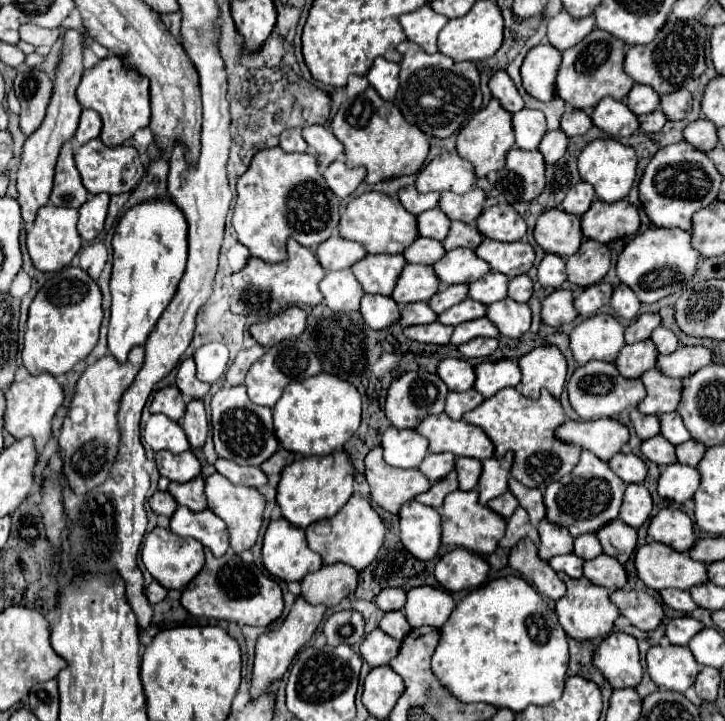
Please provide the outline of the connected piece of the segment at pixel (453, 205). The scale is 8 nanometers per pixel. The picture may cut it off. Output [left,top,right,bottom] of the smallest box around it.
[440,187,486,225]

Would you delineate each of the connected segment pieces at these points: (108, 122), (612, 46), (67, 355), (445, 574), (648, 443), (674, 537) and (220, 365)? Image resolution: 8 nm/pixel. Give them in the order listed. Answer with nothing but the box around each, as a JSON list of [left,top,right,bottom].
[[76,55,150,147],[556,29,634,111],[22,267,102,377],[434,549,490,593],[640,435,676,467],[648,509,696,551],[194,343,228,383]]

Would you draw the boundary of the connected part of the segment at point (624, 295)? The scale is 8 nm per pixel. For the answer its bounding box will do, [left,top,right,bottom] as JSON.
[610,285,640,319]

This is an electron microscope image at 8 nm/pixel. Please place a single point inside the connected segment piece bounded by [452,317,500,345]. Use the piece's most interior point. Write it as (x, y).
(477, 327)

